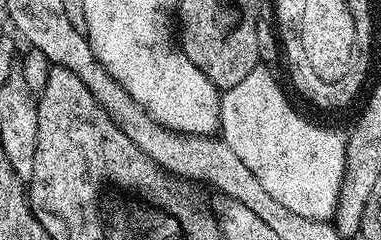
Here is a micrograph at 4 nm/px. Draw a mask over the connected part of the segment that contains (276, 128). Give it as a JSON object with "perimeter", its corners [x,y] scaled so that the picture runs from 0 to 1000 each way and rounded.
{"perimeter":[[[685,263],[672,267],[667,292],[646,325],[635,325],[622,358],[591,371],[580,388],[580,579],[588,579],[604,625],[664,713],[669,742],[696,783],[698,808],[711,813],[724,842],[793,904],[864,921],[879,896],[895,758],[903,750],[911,571],[900,554],[892,563],[866,533],[835,525],[798,492],[764,442],[727,313],[703,308],[698,292],[688,292]]]}

